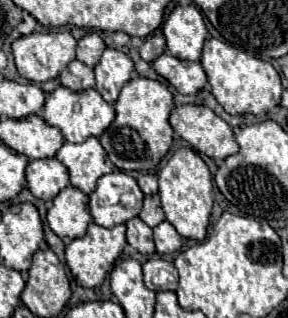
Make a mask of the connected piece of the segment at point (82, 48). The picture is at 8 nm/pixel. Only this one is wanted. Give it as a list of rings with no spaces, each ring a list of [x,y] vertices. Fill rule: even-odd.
[[[91,32],[77,42],[77,60],[89,68],[95,68],[103,50],[105,50],[105,42],[101,40],[99,34]]]

